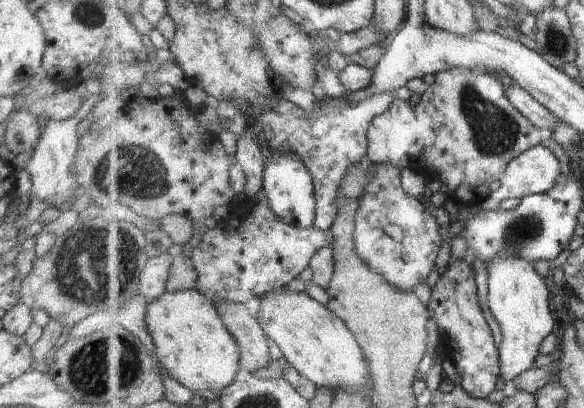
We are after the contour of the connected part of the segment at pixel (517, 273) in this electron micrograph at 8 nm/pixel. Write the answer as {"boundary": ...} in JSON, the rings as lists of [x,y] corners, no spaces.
{"boundary":[[[522,257],[497,260],[489,271],[489,307],[502,331],[499,347],[503,381],[516,380],[536,365],[542,343],[556,329],[551,304],[555,292],[550,279],[538,275],[534,262]]]}

